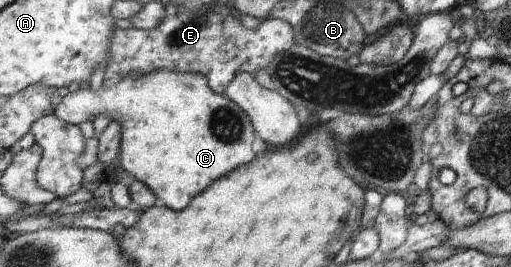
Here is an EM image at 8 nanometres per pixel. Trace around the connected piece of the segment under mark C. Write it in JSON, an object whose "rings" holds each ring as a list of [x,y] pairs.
{"rings":[[[156,70],[152,74],[128,74],[124,76],[122,82],[118,82],[116,86],[108,88],[108,86],[103,86],[100,90],[94,90],[91,87],[88,89],[80,88],[76,93],[69,93],[63,101],[57,106],[55,111],[62,120],[66,122],[71,122],[75,125],[84,124],[84,122],[90,122],[94,119],[94,116],[99,114],[107,114],[111,116],[112,121],[120,122],[122,124],[122,136],[123,146],[122,146],[122,164],[123,168],[131,172],[138,180],[144,181],[154,192],[165,202],[165,206],[171,207],[174,210],[182,212],[186,210],[195,200],[199,197],[204,190],[208,190],[212,186],[213,182],[219,181],[221,178],[227,177],[228,174],[234,172],[234,170],[242,168],[247,164],[252,164],[259,157],[254,150],[254,142],[258,138],[258,133],[256,127],[254,126],[252,117],[244,110],[243,106],[234,102],[232,98],[227,95],[218,94],[211,86],[210,80],[206,74],[200,74],[200,72],[181,72],[176,70]]]}

